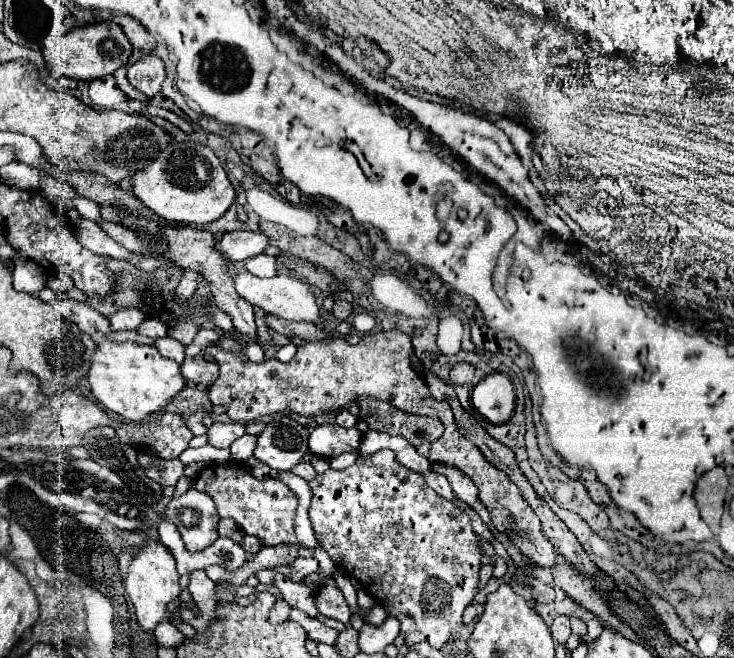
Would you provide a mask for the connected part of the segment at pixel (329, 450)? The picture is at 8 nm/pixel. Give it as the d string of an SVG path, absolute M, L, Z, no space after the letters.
M320 424L310 434L310 452L322 458L336 458L344 452L358 452L362 432L338 424Z

